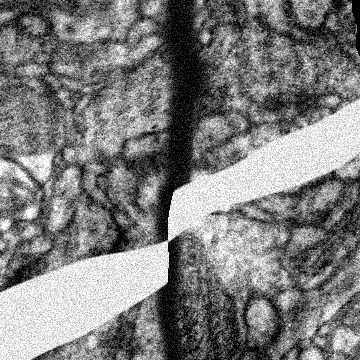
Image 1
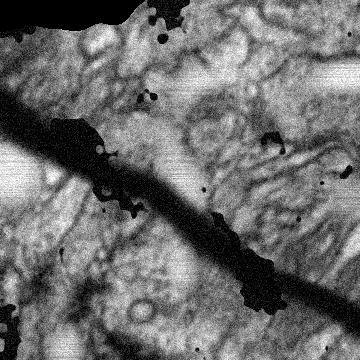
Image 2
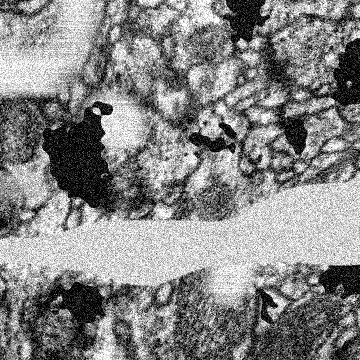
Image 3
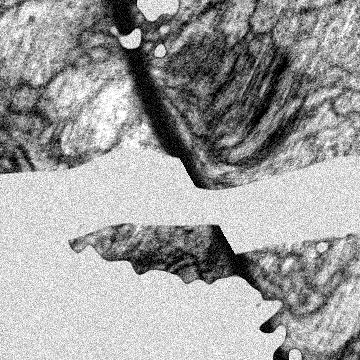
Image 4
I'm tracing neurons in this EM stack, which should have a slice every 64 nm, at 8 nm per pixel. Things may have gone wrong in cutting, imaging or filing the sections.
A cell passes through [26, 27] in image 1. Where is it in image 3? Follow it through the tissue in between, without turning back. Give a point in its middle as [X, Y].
[31, 5]

